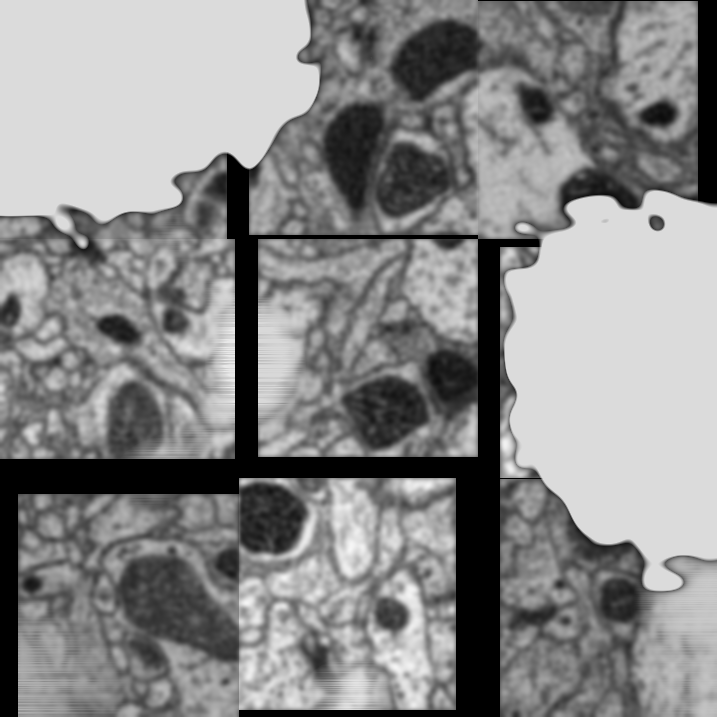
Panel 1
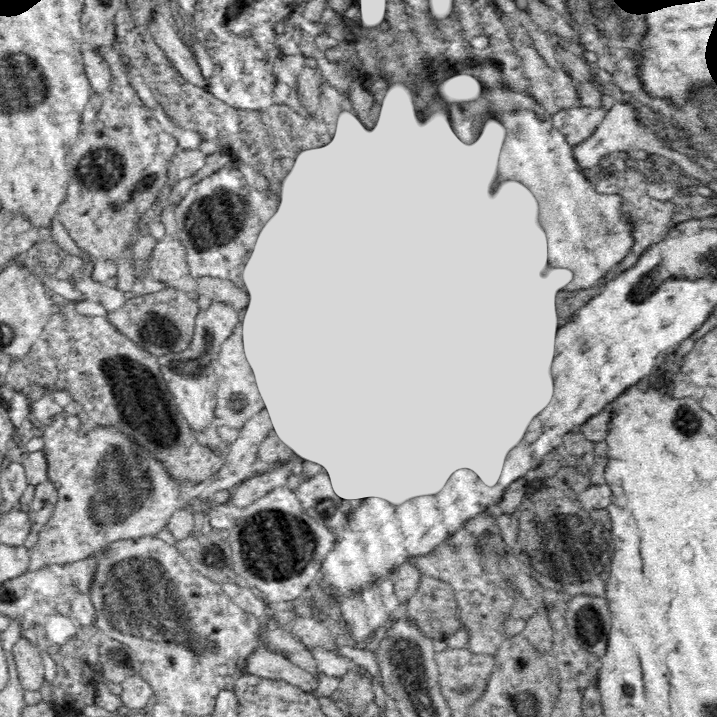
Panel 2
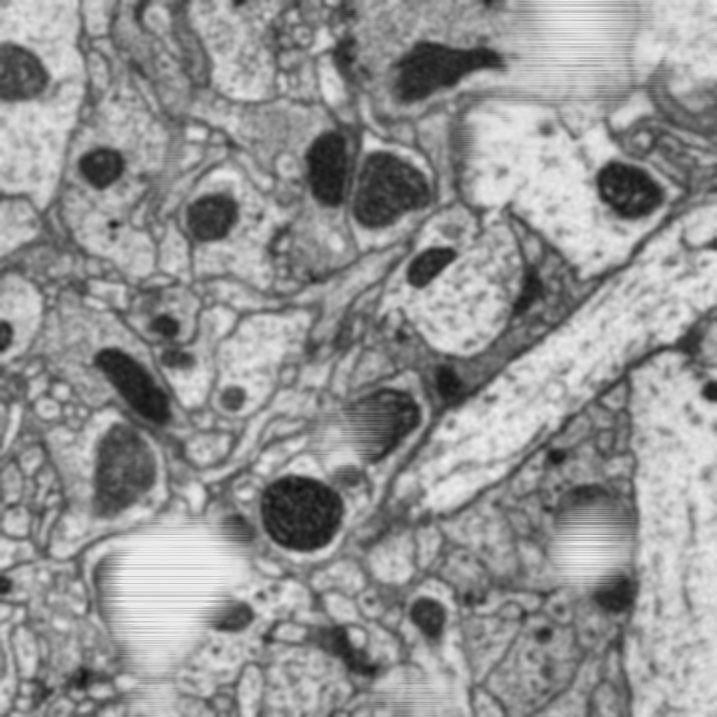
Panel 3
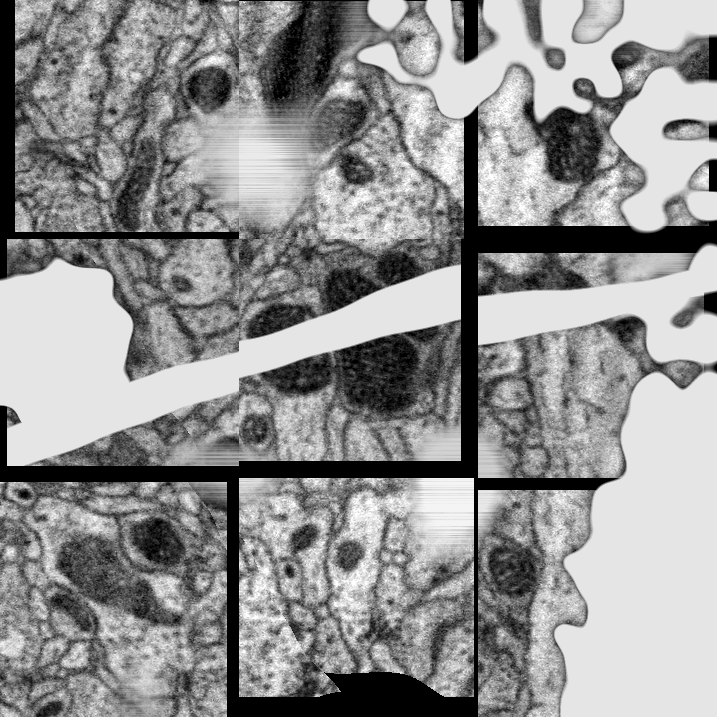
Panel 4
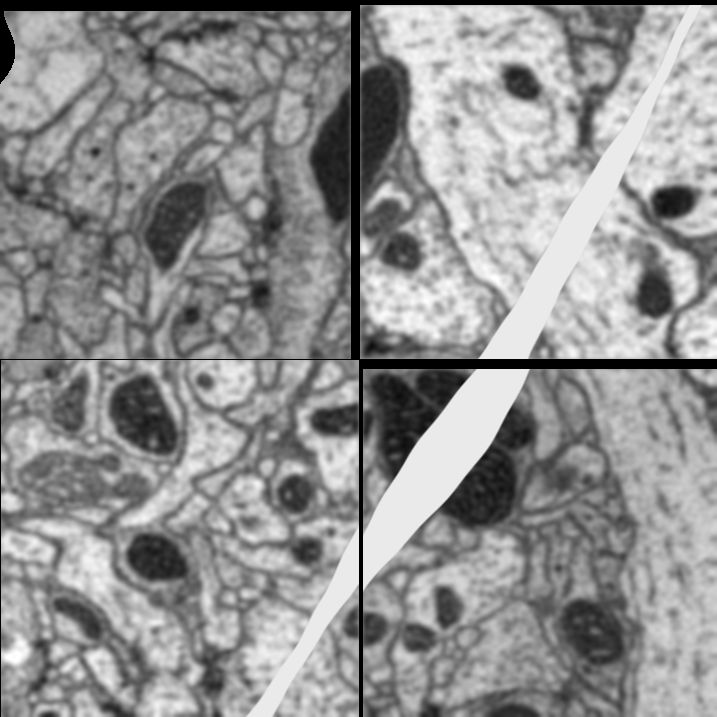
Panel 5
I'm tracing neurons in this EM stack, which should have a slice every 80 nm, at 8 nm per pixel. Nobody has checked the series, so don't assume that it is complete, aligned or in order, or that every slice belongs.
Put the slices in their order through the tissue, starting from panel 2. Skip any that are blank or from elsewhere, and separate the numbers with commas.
2, 3, 1, 4, 5

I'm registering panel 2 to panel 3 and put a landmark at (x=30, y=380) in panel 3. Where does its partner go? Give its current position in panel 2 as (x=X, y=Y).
(x=30, y=387)

